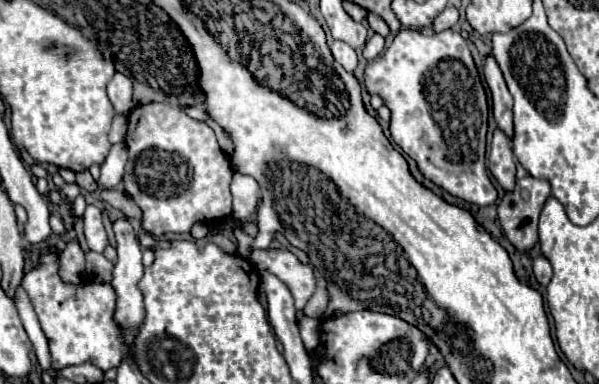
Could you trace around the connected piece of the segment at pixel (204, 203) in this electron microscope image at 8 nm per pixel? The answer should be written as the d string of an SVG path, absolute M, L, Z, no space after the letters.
M147 103L147 105L137 105L131 113L129 113L129 131L127 131L127 139L125 139L125 145L129 149L129 161L127 161L127 167L125 167L125 175L123 175L123 183L125 183L125 193L139 205L141 209L141 229L145 233L151 233L155 237L161 237L165 235L167 231L173 231L173 233L187 233L195 223L209 223L213 219L223 219L223 217L229 217L231 215L231 191L229 191L229 183L231 183L231 177L233 177L233 167L231 167L231 161L229 157L221 151L217 139L215 139L215 133L213 129L207 125L207 123L201 123L201 121L195 121L191 119L181 107L171 107L171 105L165 105L165 103Z

